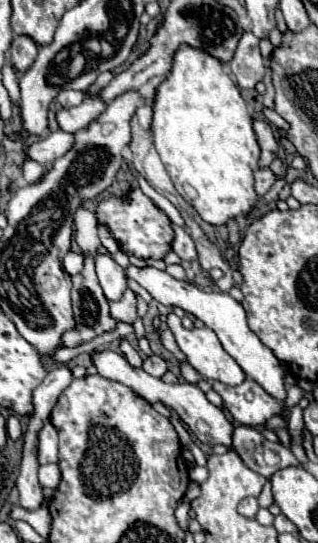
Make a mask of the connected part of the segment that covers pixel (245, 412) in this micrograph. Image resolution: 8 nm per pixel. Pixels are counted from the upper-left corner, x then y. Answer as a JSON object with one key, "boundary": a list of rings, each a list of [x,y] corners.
{"boundary":[[[245,379],[237,387],[213,381],[211,387],[221,395],[225,409],[235,417],[239,425],[263,425],[267,419],[281,411],[281,403],[251,379]]]}

